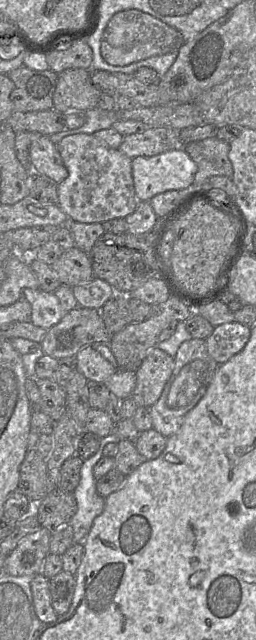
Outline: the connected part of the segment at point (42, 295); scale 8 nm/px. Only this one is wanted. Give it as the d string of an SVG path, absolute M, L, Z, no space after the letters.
M39 288L24 289L22 298L31 305L30 322L46 330L56 325L67 313L61 308L54 293L45 292Z

